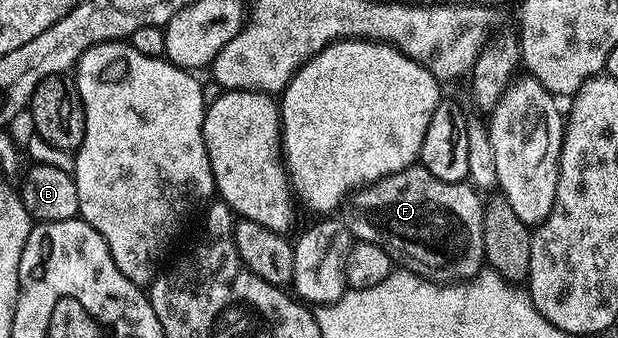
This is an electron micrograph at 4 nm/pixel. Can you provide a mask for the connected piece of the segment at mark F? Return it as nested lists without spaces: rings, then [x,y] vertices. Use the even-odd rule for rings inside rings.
[[[417,163],[410,166],[408,169],[403,169],[397,173],[386,175],[382,179],[373,181],[353,192],[350,197],[350,202],[356,208],[356,214],[352,218],[347,218],[346,224],[348,232],[352,234],[356,241],[365,241],[366,243],[375,243],[382,246],[387,253],[391,253],[397,262],[400,261],[405,270],[409,273],[417,273],[420,277],[424,277],[427,281],[438,281],[441,283],[463,283],[469,278],[475,277],[481,269],[485,268],[486,260],[484,256],[483,245],[483,213],[485,202],[482,200],[481,194],[477,192],[471,184],[464,181],[455,181],[454,183],[446,183],[442,179],[438,179],[434,175],[430,175],[430,171],[426,171],[424,166]]]

